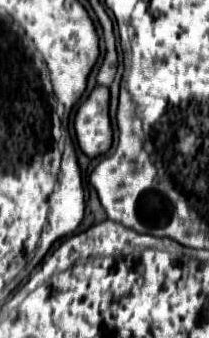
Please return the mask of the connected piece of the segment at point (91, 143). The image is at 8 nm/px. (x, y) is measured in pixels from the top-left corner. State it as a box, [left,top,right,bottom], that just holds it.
[74,86,114,158]

